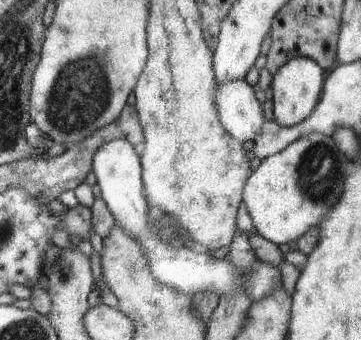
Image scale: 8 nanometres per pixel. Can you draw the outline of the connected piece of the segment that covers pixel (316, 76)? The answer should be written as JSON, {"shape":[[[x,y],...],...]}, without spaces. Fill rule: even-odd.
{"shape":[[[306,56],[288,59],[275,73],[271,86],[274,88],[274,119],[283,128],[291,128],[307,120],[321,98],[326,72]]]}

